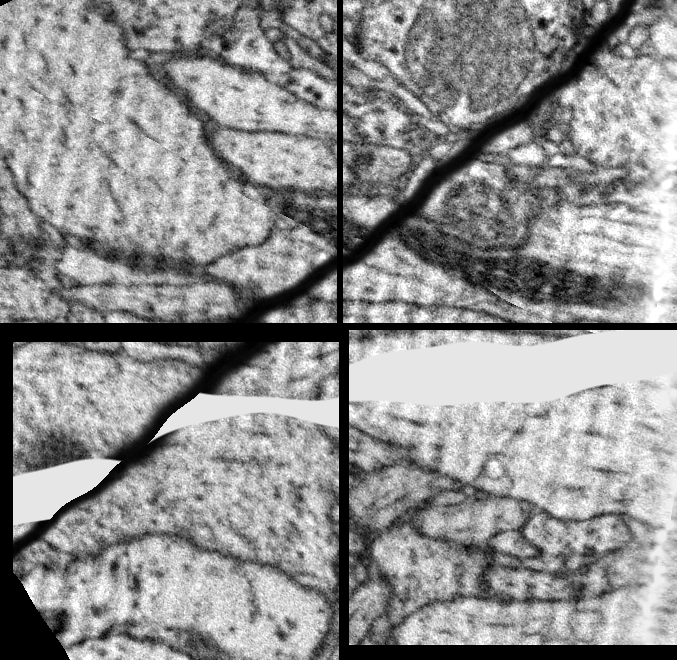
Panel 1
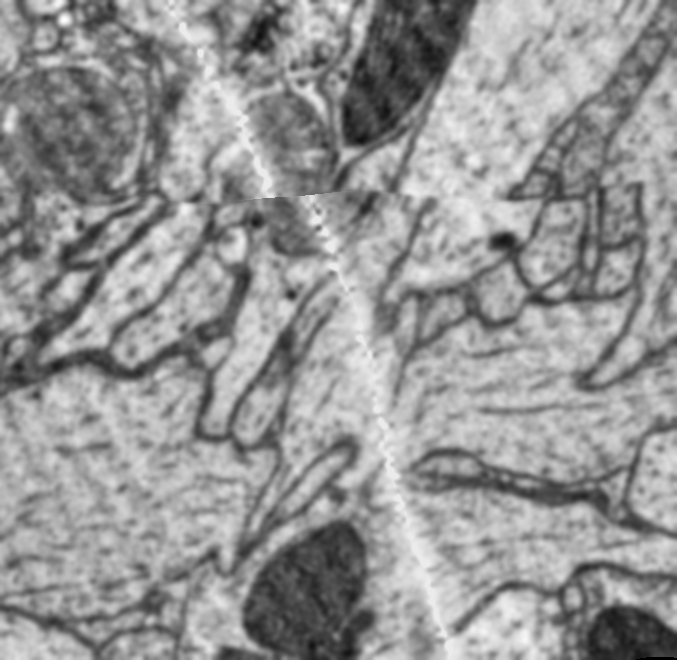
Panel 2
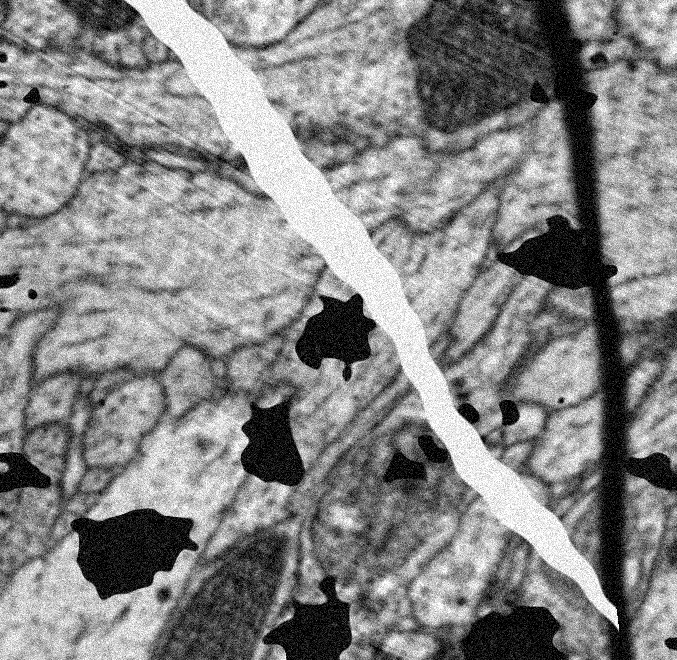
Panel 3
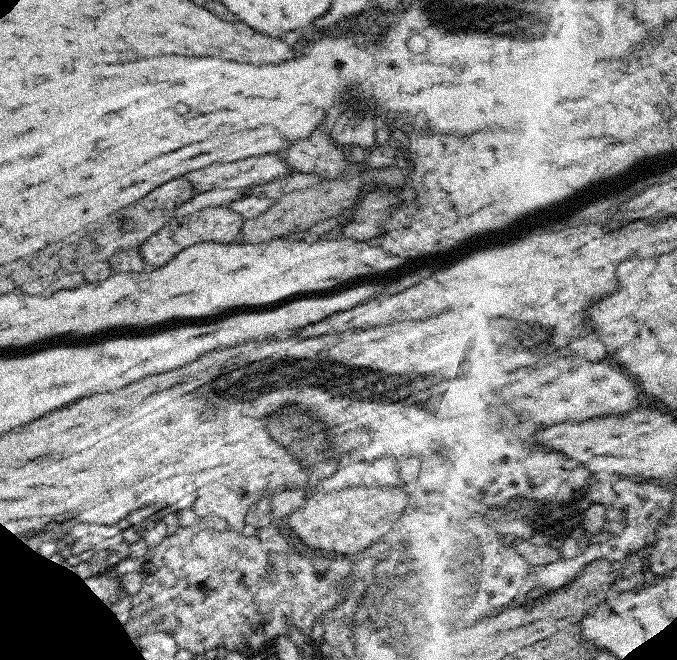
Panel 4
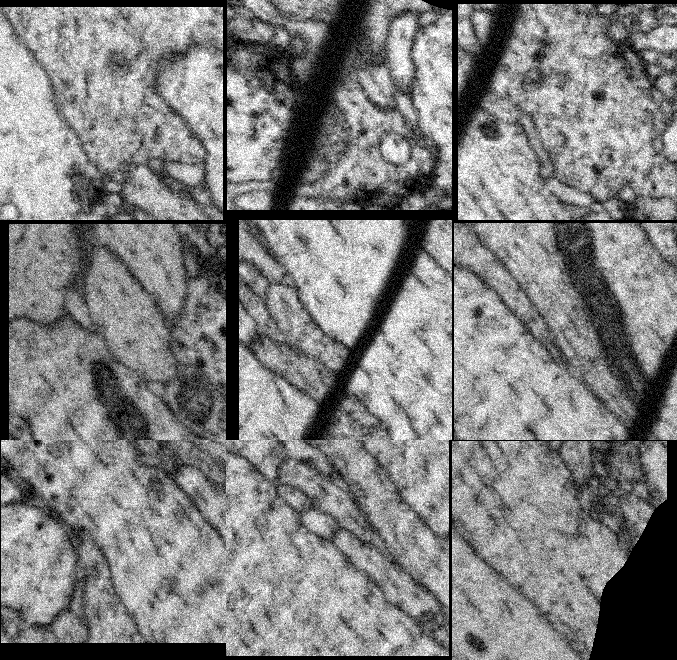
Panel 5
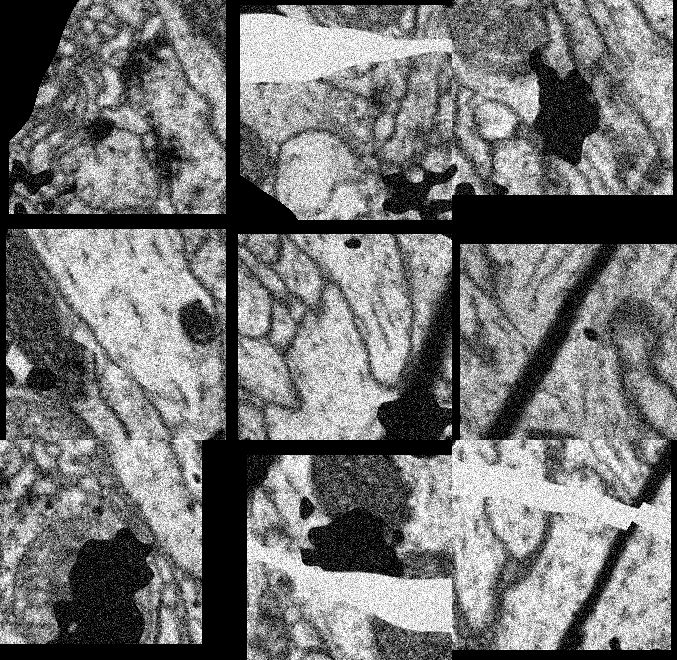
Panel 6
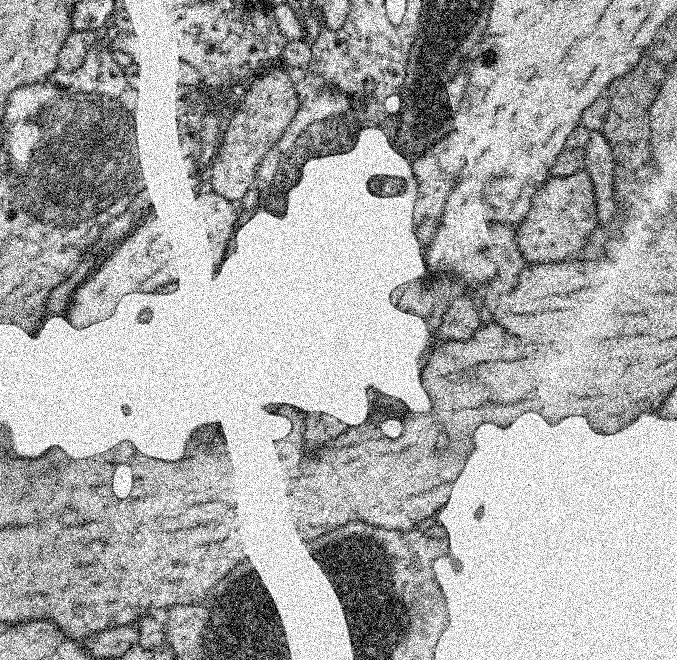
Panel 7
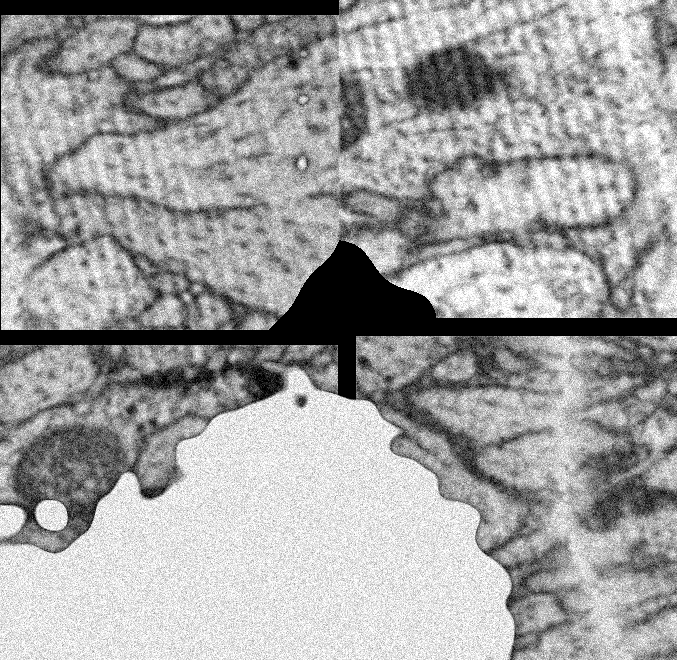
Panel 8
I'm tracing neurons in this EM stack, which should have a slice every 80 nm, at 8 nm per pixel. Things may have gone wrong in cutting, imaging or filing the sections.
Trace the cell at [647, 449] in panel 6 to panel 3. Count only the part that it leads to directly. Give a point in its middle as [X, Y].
[476, 311]

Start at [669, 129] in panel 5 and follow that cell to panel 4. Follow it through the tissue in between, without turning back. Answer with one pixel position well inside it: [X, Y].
[159, 648]

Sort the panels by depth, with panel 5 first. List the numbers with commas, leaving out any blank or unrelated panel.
5, 4, 1, 8, 6, 2, 3, 7

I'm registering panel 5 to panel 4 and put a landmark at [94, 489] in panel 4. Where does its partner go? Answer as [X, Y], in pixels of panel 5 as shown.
[539, 495]

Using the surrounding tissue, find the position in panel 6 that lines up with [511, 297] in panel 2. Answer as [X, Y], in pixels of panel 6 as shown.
[261, 352]

